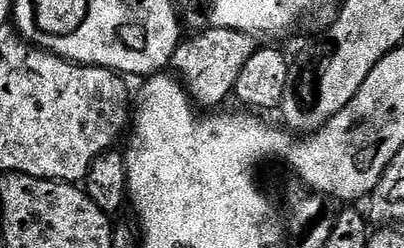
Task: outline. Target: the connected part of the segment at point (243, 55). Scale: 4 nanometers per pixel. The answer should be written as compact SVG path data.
M206 28L203 34L189 38L178 43L172 63L173 69L179 70L177 73L181 81L193 92L197 105L219 107L216 105L233 95L234 85L244 69L244 64L248 64L248 60L253 56L256 49L255 35L239 30Z

